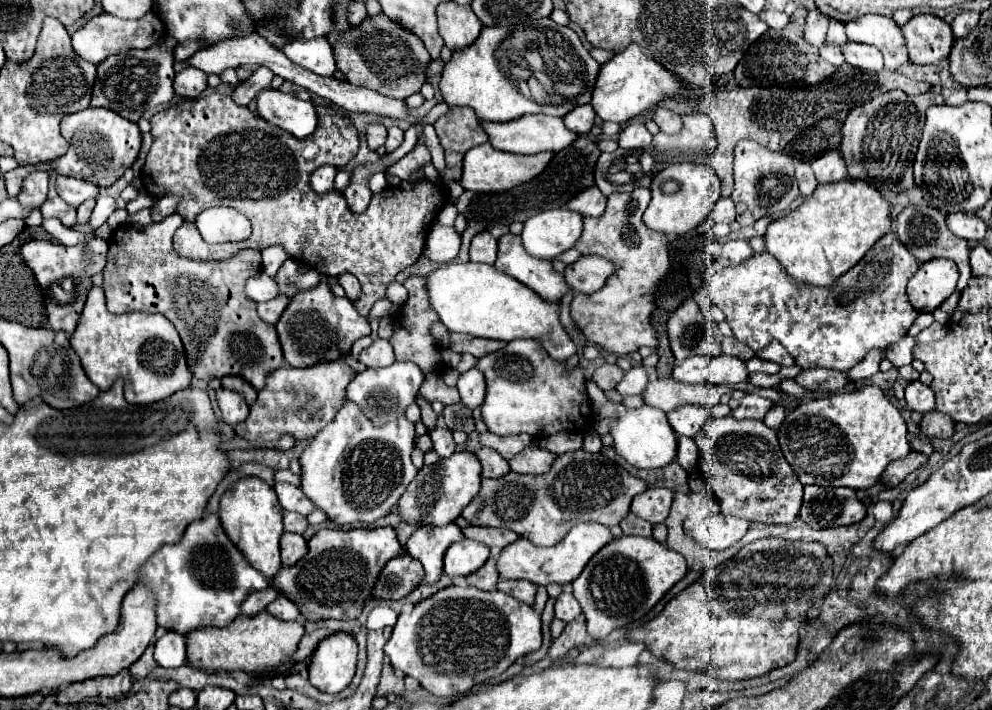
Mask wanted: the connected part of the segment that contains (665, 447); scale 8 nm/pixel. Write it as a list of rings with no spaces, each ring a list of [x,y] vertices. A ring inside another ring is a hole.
[[[588,381],[588,397],[592,399],[592,409],[596,413],[596,421],[610,419],[610,435],[614,439],[614,449],[620,457],[624,457],[630,465],[640,469],[656,469],[668,465],[676,457],[676,435],[672,433],[666,413],[654,407],[640,407],[640,409],[626,409],[622,403],[612,403],[604,397],[604,393]]]

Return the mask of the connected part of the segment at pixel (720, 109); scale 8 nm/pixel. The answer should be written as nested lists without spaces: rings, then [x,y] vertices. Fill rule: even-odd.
[[[844,65],[838,75],[826,81],[826,85],[818,85],[818,89],[810,89],[810,85],[782,85],[782,89],[738,87],[722,91],[718,95],[704,97],[698,103],[698,111],[710,115],[716,127],[718,149],[708,159],[710,167],[716,171],[716,175],[722,181],[722,197],[730,197],[732,193],[732,157],[734,157],[734,147],[740,139],[752,139],[772,151],[782,151],[800,131],[812,127],[816,121],[864,105],[866,101],[890,89],[902,89],[910,95],[920,95],[930,91],[932,85],[912,81],[902,73],[890,73],[886,69],[880,73],[866,73],[862,69],[854,69],[852,65]]]

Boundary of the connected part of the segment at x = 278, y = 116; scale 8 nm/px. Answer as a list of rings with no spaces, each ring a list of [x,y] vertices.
[[[264,89],[258,93],[256,103],[260,115],[268,123],[292,133],[298,139],[312,135],[318,125],[316,107],[310,101],[296,99],[292,93]]]

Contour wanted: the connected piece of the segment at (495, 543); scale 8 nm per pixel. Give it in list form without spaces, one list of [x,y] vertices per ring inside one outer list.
[[[470,525],[462,533],[468,539],[474,539],[474,541],[488,545],[490,549],[504,549],[518,539],[518,535],[510,529],[484,529],[484,527],[472,527]]]

